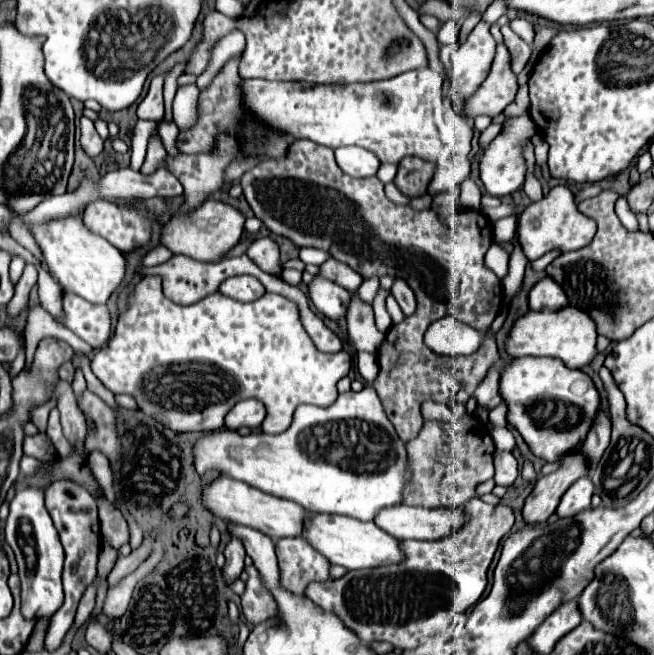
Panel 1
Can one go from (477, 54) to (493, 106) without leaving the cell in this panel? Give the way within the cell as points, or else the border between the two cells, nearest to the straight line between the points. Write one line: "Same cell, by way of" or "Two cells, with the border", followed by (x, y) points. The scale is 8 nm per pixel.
Two cells, with the border (464, 112), (465, 103), (480, 89), (480, 86), (484, 83), (484, 80), (486, 80), (488, 74), (490, 73), (490, 68), (495, 58), (497, 45)

